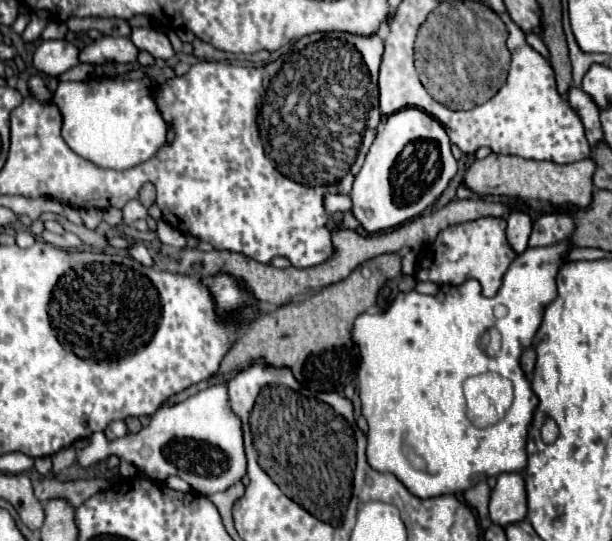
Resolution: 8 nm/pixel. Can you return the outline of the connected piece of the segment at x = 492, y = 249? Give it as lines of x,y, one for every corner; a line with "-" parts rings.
482,217
444,229
434,241
432,265
420,267
416,279
434,281
438,285
460,285
468,279
478,279
482,283
484,295
492,297
498,291
500,279
514,257
516,253
510,249
506,241
506,221
496,217

